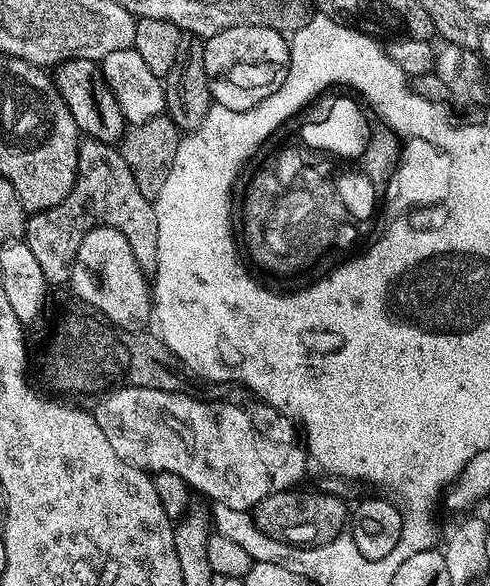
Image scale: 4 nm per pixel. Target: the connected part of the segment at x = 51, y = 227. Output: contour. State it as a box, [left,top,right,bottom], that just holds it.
[26,138,158,284]

